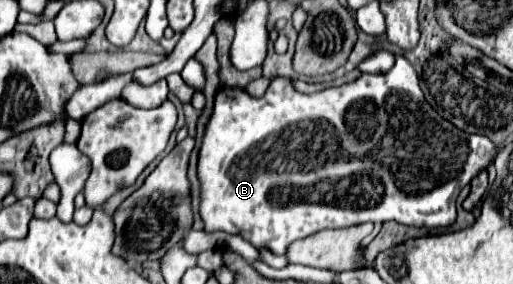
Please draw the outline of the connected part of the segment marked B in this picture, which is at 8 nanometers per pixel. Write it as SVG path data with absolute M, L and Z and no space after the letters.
M395 55L395 65L387 73L369 75L363 73L351 83L345 83L341 87L329 87L317 93L301 93L293 89L293 85L287 79L273 79L269 89L263 97L251 97L245 89L233 89L233 87L219 87L215 93L213 113L209 117L209 123L205 125L203 143L199 149L199 163L197 163L197 177L201 187L201 205L199 215L203 221L205 233L223 231L229 235L241 235L245 241L249 241L253 247L267 247L275 255L283 255L285 247L301 237L313 235L327 227L349 227L359 223L383 223L383 221L397 221L397 223L409 223L415 227L445 227L455 221L455 201L459 191L485 167L491 165L493 157L497 155L497 147L483 135L469 135L461 129L457 129L453 123L443 119L423 97L423 91L419 87L419 77L413 69L413 65L403 57Z

